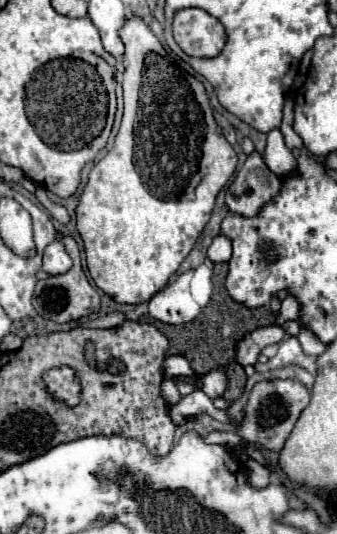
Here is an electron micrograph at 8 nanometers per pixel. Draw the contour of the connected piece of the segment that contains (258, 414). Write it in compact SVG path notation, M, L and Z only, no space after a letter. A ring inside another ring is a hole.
M296 378L262 380L262 382L254 384L254 388L250 390L248 402L244 406L244 416L242 416L242 422L238 424L236 432L246 442L258 444L262 450L276 452L276 450L280 450L284 446L288 434L292 432L300 412L308 406L308 402L310 402L310 392Z

